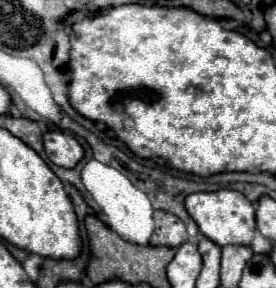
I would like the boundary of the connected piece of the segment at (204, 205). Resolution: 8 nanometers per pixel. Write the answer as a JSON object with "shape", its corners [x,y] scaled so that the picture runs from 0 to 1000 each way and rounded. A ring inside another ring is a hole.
{"shape":[[[786,660],[786,667],[707,667],[670,688],[670,722],[685,750],[714,771],[728,813],[772,833],[786,854],[888,847],[902,854],[924,813],[924,722],[859,660]]]}

